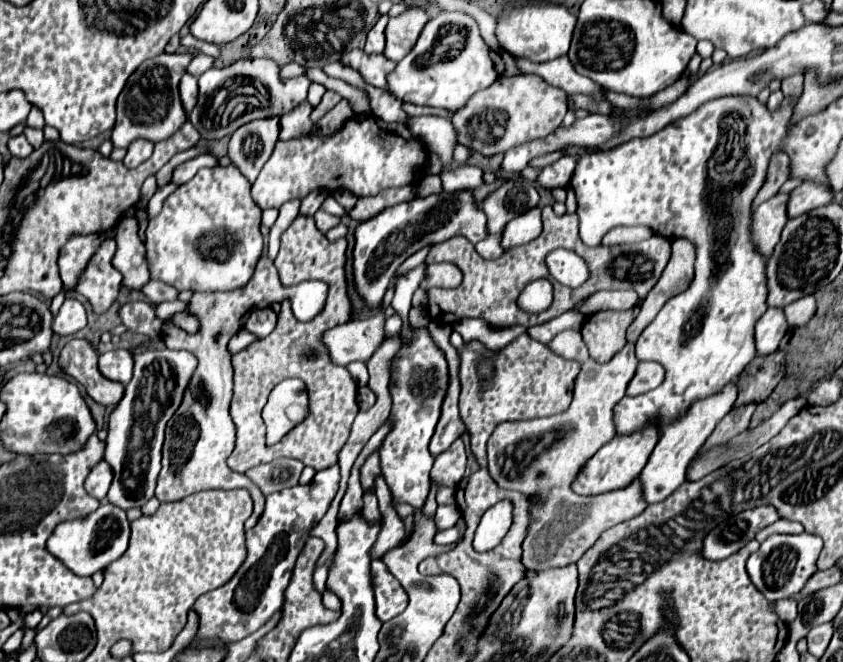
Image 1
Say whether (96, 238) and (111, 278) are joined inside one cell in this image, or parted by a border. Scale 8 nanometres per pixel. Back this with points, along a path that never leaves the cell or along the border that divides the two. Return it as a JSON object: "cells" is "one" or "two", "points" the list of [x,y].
{"cells":"two","points":[[69,292],[71,287],[75,286],[79,275],[82,275],[87,263],[90,263],[91,257],[99,248],[99,245],[106,238]]}

